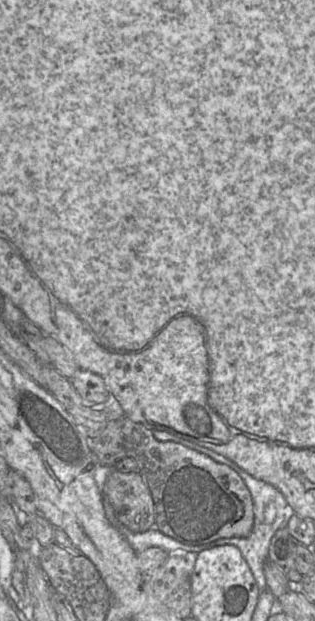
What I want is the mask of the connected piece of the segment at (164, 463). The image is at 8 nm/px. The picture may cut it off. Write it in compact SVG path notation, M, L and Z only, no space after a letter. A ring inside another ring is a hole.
M128 417L109 422L98 436L90 437L89 448L102 466L114 467L123 458L137 462L154 502L155 528L164 535L182 544L198 546L222 538L247 537L251 533L254 525L252 496L242 478L229 466L180 444L158 441L149 427Z

